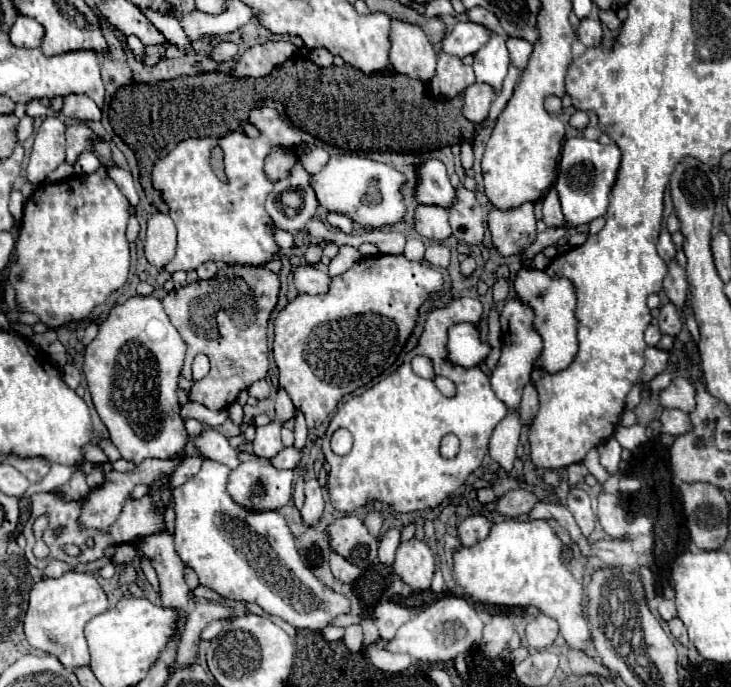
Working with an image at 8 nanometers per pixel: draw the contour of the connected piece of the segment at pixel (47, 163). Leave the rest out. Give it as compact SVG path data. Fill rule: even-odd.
M56 115L44 117L28 163L28 181L40 185L58 165L64 163L64 123Z

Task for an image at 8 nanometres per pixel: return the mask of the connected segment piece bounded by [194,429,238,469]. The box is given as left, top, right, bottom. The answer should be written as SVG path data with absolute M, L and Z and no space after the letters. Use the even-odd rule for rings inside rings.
M208 429L202 435L194 437L194 445L206 459L212 459L212 461L218 461L222 465L228 465L230 469L236 467L236 463L238 463L236 449L232 449L228 445L228 439L216 429Z

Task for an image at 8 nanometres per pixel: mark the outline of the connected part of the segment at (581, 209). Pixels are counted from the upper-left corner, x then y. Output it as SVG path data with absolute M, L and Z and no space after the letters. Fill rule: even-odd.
M570 137L564 141L554 187L560 195L562 213L564 213L564 221L568 229L586 225L592 219L606 215L606 209L610 203L610 191L616 183L618 169L620 169L620 157L622 153L616 143L602 145L586 137Z

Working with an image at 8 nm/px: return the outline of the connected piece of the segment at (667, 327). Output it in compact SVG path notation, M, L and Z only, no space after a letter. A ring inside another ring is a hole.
M674 303L662 305L660 307L660 317L658 317L658 327L662 333L668 335L678 335L682 329L682 313L678 311L678 307Z

